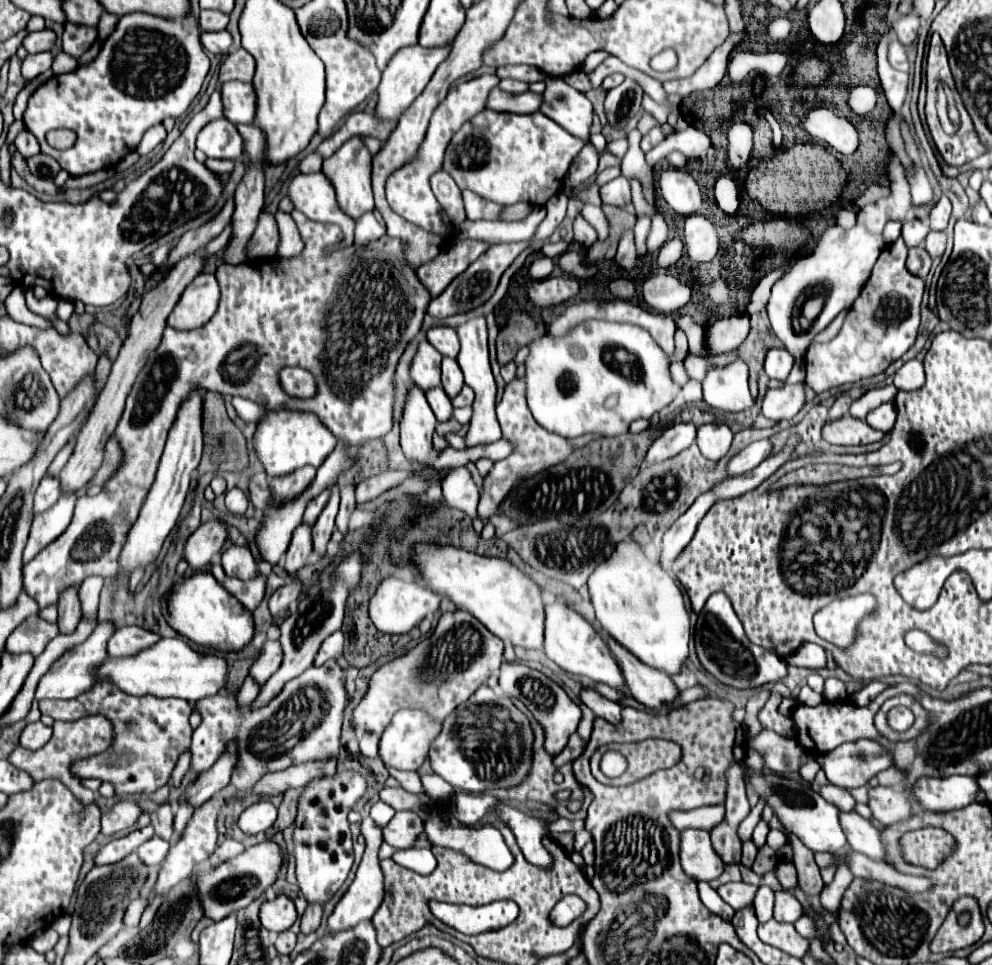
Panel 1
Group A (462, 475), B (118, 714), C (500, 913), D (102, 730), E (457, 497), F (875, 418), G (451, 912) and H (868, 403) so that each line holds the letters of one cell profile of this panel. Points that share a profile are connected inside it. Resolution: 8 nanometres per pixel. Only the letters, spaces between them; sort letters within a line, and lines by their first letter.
A E
B
C G
D
F
H

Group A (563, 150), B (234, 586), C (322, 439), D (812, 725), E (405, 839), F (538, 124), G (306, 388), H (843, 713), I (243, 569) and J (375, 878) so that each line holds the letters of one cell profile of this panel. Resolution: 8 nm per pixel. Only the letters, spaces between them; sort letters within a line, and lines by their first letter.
A F
B
C
D H
E
G
I
J

